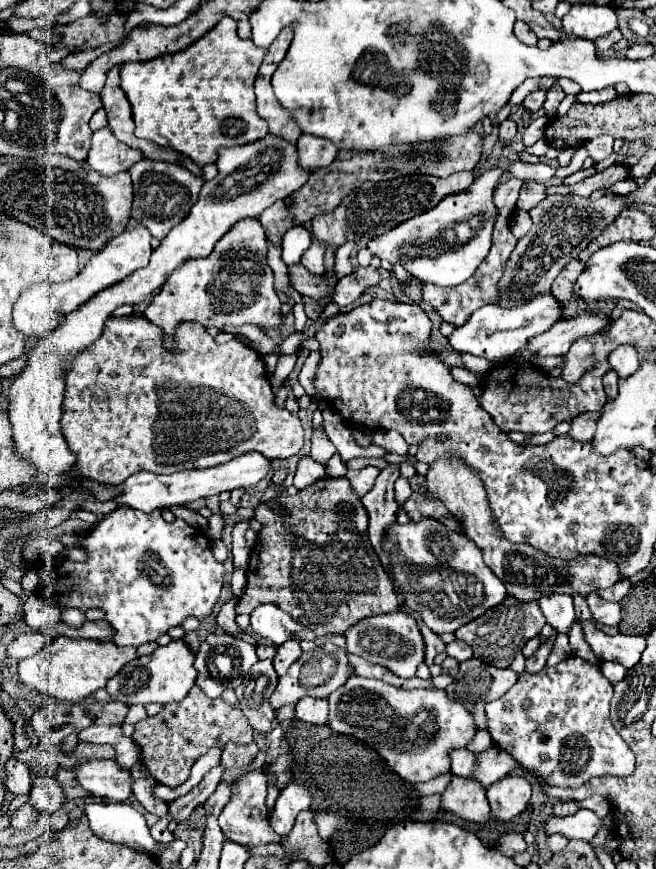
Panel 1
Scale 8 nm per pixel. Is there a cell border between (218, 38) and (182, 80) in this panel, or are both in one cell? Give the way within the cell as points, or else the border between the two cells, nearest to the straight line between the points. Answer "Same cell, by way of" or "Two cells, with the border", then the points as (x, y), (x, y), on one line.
Same cell, by way of (197, 68)

